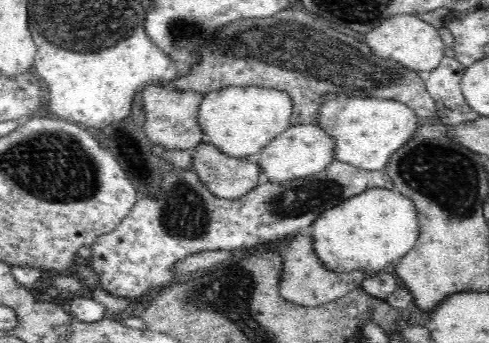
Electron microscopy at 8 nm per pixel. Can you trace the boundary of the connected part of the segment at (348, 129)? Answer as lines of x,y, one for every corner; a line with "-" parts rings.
330,94
321,98
317,126
334,138
335,159
363,170
384,170
391,156
413,136
422,122
413,110
401,102
379,98
349,98
342,101

